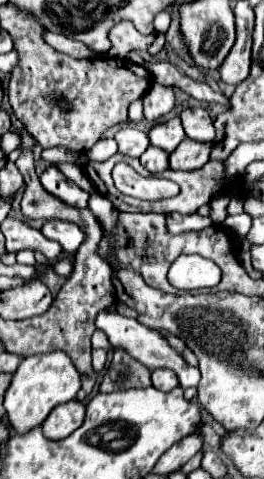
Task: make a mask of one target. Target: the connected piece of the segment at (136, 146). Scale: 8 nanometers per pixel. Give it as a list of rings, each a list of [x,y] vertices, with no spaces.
[[[122,126],[116,134],[114,134],[116,142],[118,142],[118,152],[124,156],[136,156],[140,158],[142,152],[146,152],[146,148],[150,146],[148,134],[134,128],[134,126]]]

